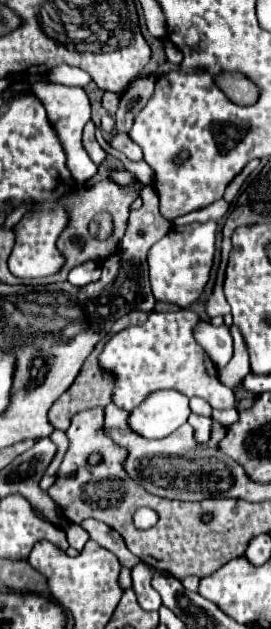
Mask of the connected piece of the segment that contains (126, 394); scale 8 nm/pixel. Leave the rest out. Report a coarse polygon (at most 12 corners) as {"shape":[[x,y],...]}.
{"shape":[[152,313],[100,355],[126,411],[176,389],[214,409],[234,393],[194,339],[200,315]]}

